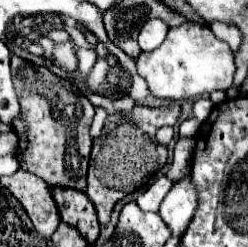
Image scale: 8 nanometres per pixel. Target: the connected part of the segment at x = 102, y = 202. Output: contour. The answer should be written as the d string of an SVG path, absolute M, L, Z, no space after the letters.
M137 105L131 113L113 113L105 119L103 135L93 141L85 191L95 205L101 225L109 223L113 207L119 199L143 187L151 175L155 175L167 163L167 149L155 141L155 131L165 125L175 125L179 111L179 105L159 109Z

